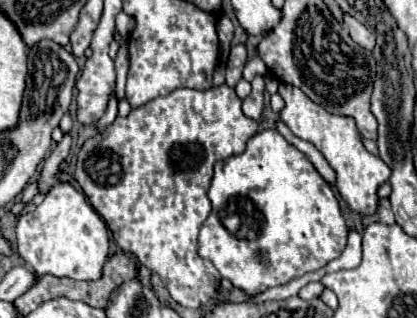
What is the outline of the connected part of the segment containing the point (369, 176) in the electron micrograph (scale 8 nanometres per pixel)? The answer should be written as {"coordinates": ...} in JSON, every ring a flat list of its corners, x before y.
{"coordinates":[[281,83,279,95,285,99,285,109,281,111,281,121,297,137,313,143,323,153,323,157,335,171,335,187,337,187,339,195,343,197,343,201,349,205,349,209,359,215,373,215,379,207,377,189,385,181,389,181,391,171,377,155,371,155,369,151,365,151,359,131,355,127,355,121,351,117,327,113,317,103,309,101,309,97,305,97,305,93,301,93,301,89,297,89,293,85]]}

